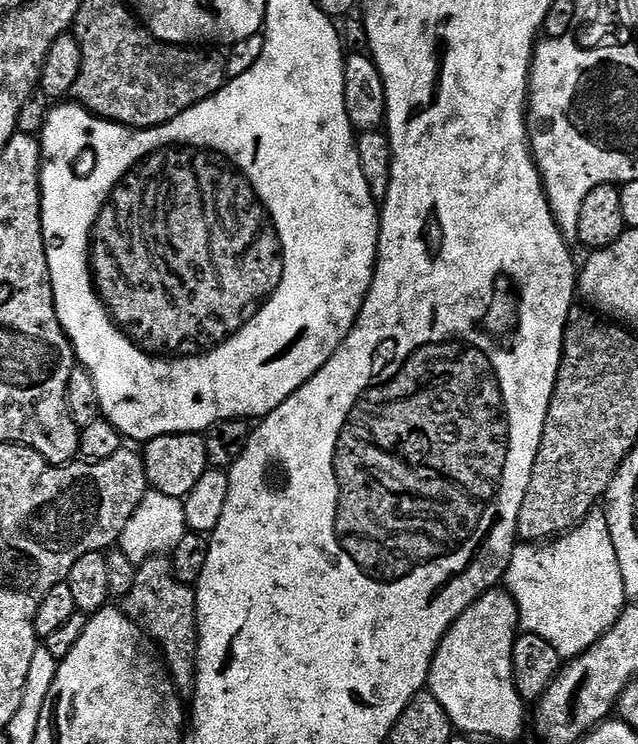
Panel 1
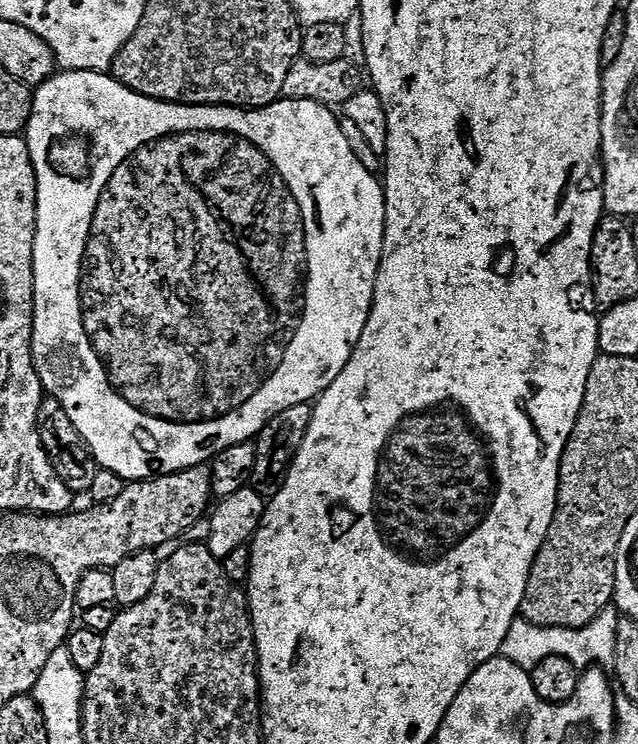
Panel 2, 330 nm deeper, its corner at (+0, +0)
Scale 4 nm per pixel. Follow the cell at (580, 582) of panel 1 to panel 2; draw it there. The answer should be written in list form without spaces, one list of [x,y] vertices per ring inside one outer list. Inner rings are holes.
[[[615,607],[602,609],[598,618],[581,628],[543,628],[523,618],[518,618],[510,626],[510,634],[506,634],[502,654],[519,668],[532,669],[542,662],[542,658],[561,656],[581,670],[599,666],[605,670],[612,668],[614,662],[614,645],[618,642],[618,622],[621,613]]]

